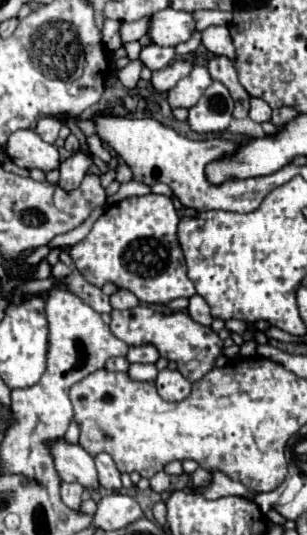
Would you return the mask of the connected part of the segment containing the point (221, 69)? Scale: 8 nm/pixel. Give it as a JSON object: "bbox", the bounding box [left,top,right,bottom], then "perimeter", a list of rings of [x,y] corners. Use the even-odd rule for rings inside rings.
{"bbox":[208,56,250,118],"perimeter":[[[214,56],[208,62],[208,72],[210,72],[212,80],[222,82],[230,90],[230,94],[232,94],[232,98],[236,102],[236,108],[234,108],[234,114],[232,116],[234,118],[246,118],[248,116],[248,108],[250,108],[250,104],[248,104],[248,98],[250,96],[242,88],[242,84],[238,82],[238,74],[234,70],[232,60],[226,58],[226,56]]]}

